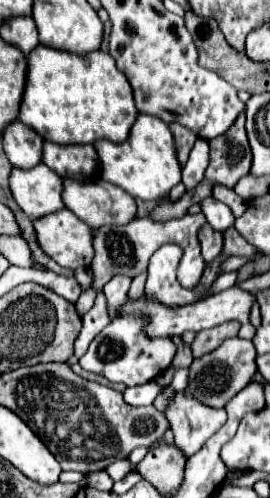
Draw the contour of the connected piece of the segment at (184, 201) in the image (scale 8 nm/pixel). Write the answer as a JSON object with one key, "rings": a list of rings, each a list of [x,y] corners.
{"rings":[[[244,112],[238,116],[238,120],[232,124],[232,128],[220,136],[220,138],[214,138],[210,140],[210,166],[204,174],[204,180],[194,188],[194,190],[186,190],[186,194],[176,200],[176,202],[162,202],[158,204],[154,210],[152,210],[152,218],[154,220],[170,220],[170,218],[180,218],[186,214],[188,206],[196,204],[198,200],[206,198],[206,196],[212,196],[212,188],[214,186],[226,186],[226,188],[232,188],[242,176],[246,176],[250,172],[250,166],[252,166],[252,152],[250,152],[250,146],[248,146],[248,138],[246,138],[246,130],[244,130]]]}

